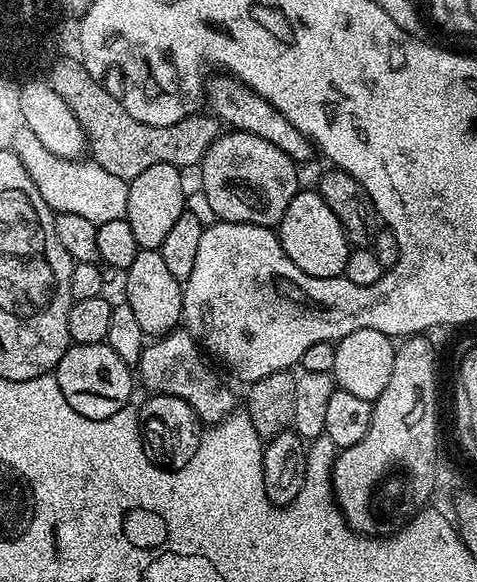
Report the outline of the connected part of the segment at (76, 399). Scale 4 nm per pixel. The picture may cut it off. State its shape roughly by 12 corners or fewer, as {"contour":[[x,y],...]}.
{"contour":[[106,342],[70,345],[55,374],[67,405],[106,419],[134,372]]}

